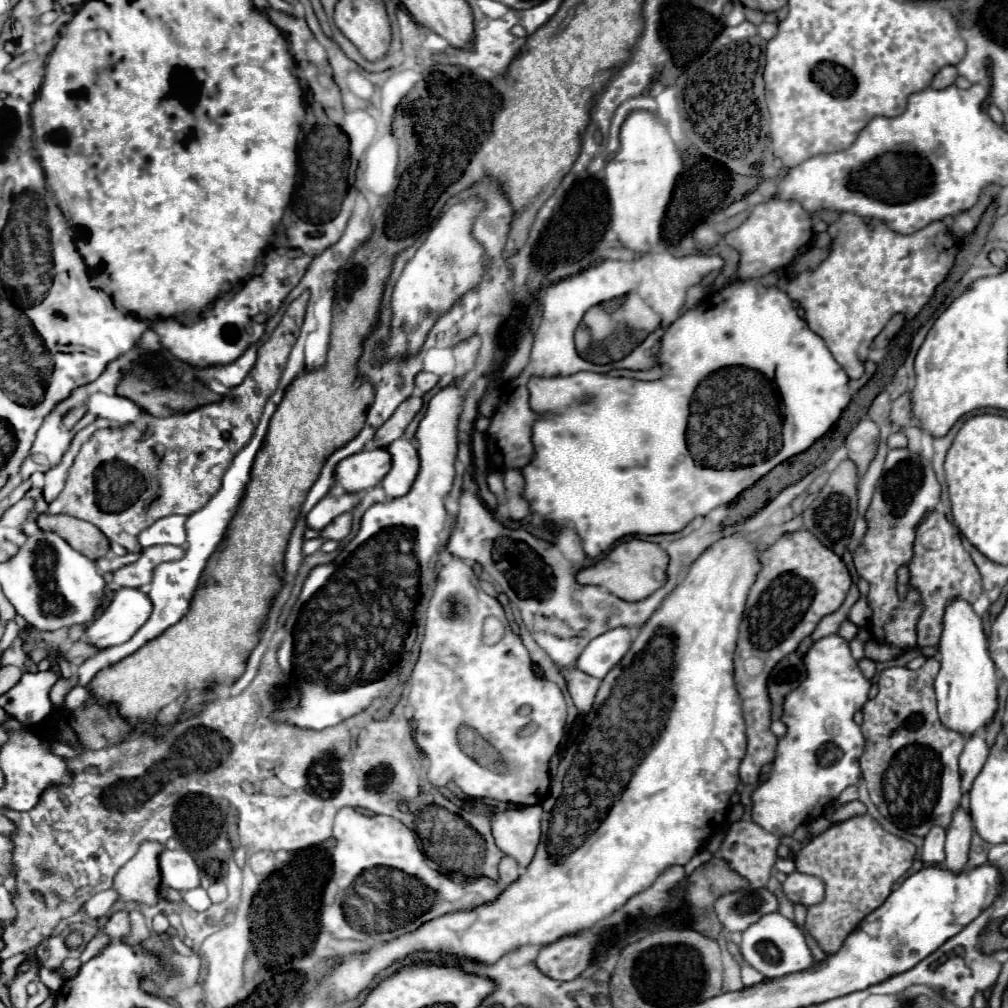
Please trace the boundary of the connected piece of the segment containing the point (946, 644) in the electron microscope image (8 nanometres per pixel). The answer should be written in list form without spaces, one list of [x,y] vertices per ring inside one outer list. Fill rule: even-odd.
[[[953,600],[947,606],[943,618],[943,636],[939,642],[941,670],[935,678],[935,696],[939,718],[945,728],[955,730],[969,738],[975,732],[985,730],[997,712],[997,686],[999,674],[987,650],[987,638],[981,626],[981,618],[973,612],[965,600]]]

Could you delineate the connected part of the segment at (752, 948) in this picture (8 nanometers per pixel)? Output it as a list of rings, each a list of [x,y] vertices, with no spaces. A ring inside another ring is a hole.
[[[779,912],[763,916],[759,924],[753,924],[751,928],[747,928],[747,932],[743,932],[741,954],[745,962],[759,970],[765,978],[781,978],[785,974],[795,974],[807,970],[813,964],[813,954],[805,942],[803,930],[795,922],[781,916]]]

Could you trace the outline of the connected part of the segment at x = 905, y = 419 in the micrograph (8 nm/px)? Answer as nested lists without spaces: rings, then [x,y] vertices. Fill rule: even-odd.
[[[903,394],[897,400],[893,400],[889,422],[893,426],[897,426],[897,428],[905,428],[905,426],[911,424],[911,420],[913,420],[913,416],[911,416],[911,400],[909,400],[909,394]]]

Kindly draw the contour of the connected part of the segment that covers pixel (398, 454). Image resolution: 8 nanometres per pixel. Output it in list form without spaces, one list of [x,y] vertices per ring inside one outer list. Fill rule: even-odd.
[[[399,438],[387,448],[393,456],[391,472],[381,480],[381,486],[389,500],[405,496],[415,482],[415,476],[419,472],[419,454],[411,440]]]

